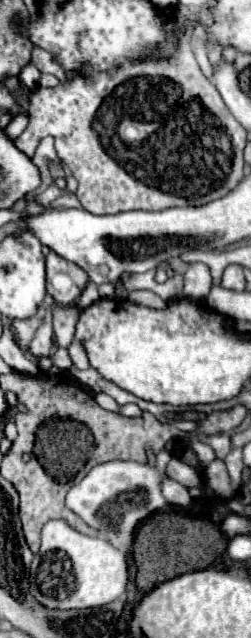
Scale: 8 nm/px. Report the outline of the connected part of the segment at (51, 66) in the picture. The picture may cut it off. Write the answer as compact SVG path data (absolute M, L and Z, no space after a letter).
M34 48L34 52L32 52L32 64L36 64L36 68L38 68L40 72L56 74L56 78L58 78L58 80L66 82L66 74L64 74L64 70L58 66L58 62L56 62L48 52Z

